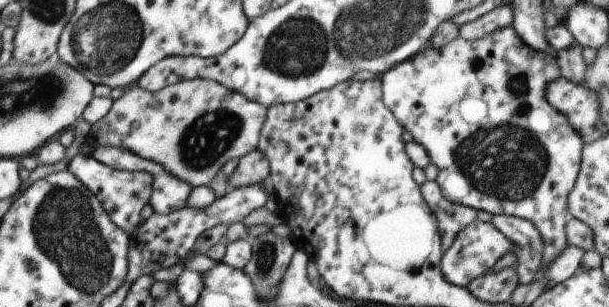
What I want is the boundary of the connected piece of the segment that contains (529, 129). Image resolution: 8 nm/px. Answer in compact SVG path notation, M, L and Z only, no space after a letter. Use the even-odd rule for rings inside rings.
M511 25L501 27L501 29L497 29L497 31L493 31L493 33L477 40L467 41L458 36L441 49L428 47L421 53L415 54L411 59L406 59L392 67L380 77L382 79L382 98L385 105L391 110L401 127L411 133L414 141L425 148L431 159L431 164L435 164L439 169L436 182L439 184L442 194L449 201L471 207L471 209L483 210L493 214L502 213L503 215L520 217L531 221L539 229L543 245L545 245L540 269L549 268L568 246L565 237L565 225L567 221L571 221L574 217L567 209L567 200L579 175L582 149L584 148L583 137L579 135L579 131L575 131L571 127L569 119L563 113L557 111L546 98L546 89L549 83L562 77L557 58L551 57L547 53L541 53L541 51L535 51L533 47L527 47Z

